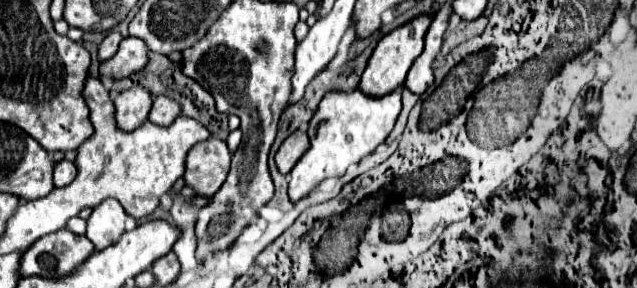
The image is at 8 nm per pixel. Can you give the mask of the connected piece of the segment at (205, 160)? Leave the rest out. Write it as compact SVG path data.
M219 138L195 144L185 162L185 184L197 190L197 196L213 196L225 182L231 164L231 150Z

